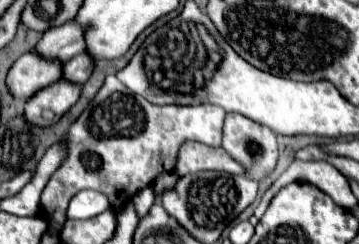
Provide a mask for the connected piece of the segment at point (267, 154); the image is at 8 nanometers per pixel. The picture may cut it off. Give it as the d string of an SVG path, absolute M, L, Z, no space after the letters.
M236 113L226 115L222 149L236 157L246 177L254 181L266 179L278 161L276 135L268 127Z

